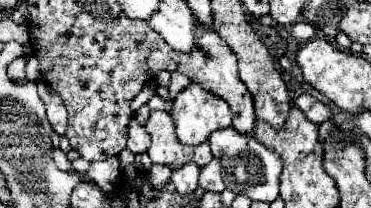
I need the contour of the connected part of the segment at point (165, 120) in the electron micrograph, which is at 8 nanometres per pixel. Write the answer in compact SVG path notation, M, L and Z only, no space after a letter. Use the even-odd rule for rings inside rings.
M150 111L150 117L146 121L146 131L152 137L152 145L148 149L152 163L162 163L162 165L168 165L170 169L178 169L180 165L194 161L200 167L204 167L214 157L208 141L200 145L180 143L174 133L172 117L166 111Z

